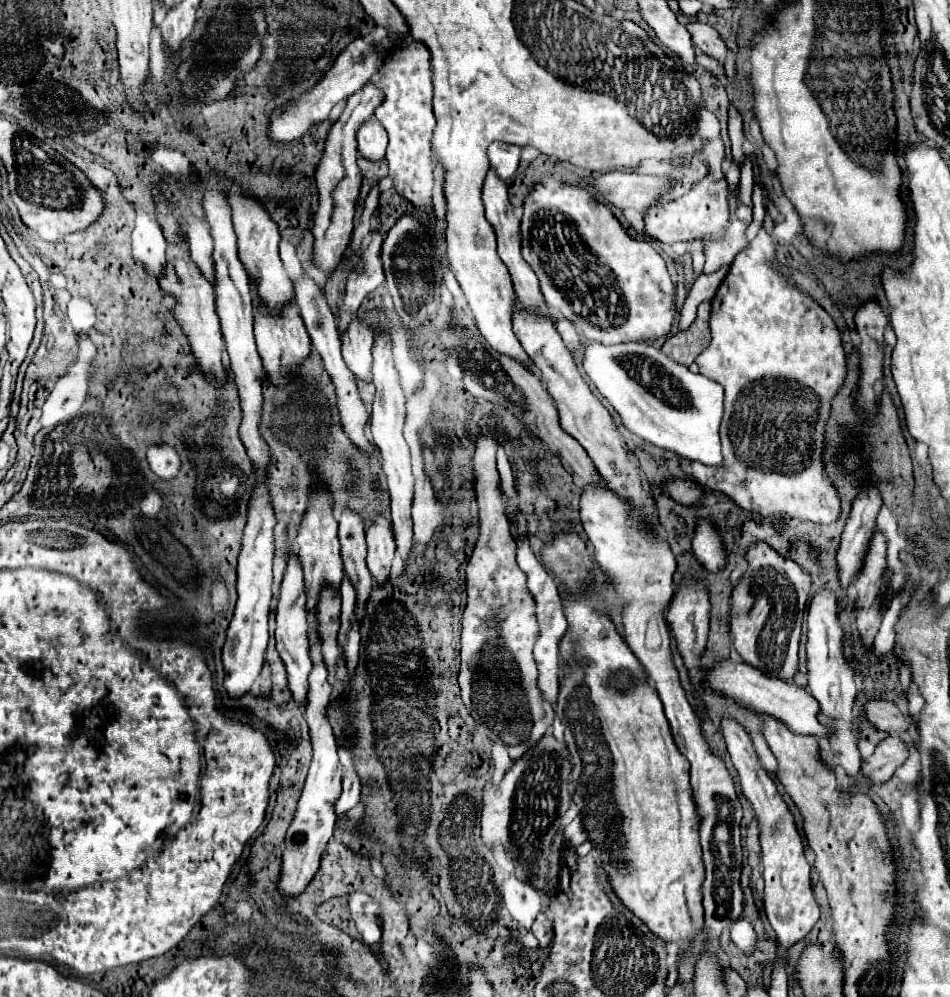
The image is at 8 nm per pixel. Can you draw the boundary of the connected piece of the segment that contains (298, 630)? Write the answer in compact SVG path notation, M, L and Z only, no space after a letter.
M290 552L284 580L280 584L280 596L274 610L276 616L276 648L284 662L286 674L288 674L288 690L292 694L292 700L300 706L306 706L308 696L308 676L312 672L312 660L310 660L310 620L308 620L308 602L306 602L306 590L304 590L304 574L302 566L298 562L298 556Z

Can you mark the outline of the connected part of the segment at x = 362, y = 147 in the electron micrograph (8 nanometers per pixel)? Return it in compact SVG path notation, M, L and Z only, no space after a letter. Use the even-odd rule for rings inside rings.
M370 118L358 130L358 152L360 152L360 156L366 160L372 160L372 162L380 162L380 160L384 160L386 146L388 146L386 130L380 126L380 122Z

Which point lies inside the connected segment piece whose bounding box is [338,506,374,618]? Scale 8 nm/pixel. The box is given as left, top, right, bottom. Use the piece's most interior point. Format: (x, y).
(352, 539)

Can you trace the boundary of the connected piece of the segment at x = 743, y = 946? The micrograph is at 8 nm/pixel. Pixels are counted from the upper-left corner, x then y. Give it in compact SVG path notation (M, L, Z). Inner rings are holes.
M738 918L736 924L732 924L732 928L730 928L730 936L732 936L732 942L744 954L752 954L754 944L756 944L756 932L754 932L754 928L752 928L752 924L748 920Z

